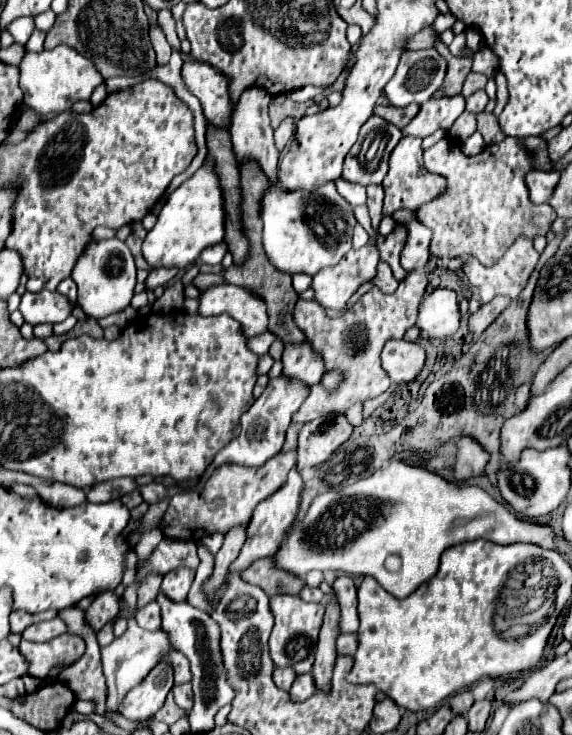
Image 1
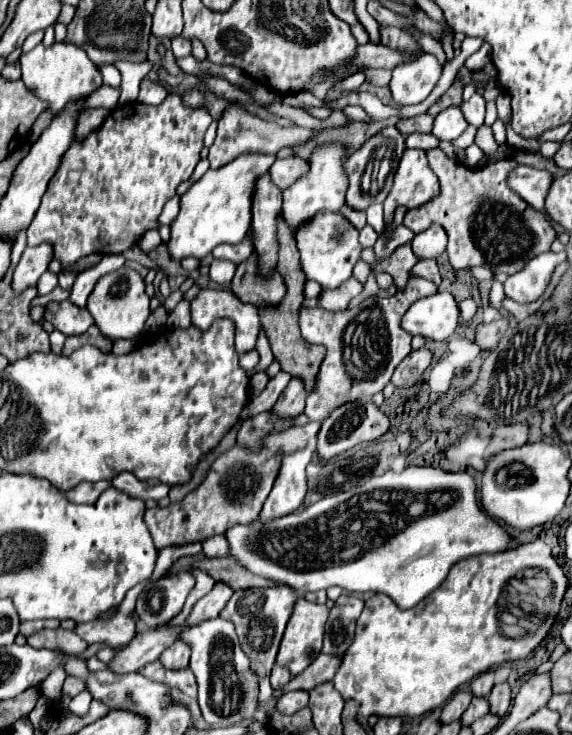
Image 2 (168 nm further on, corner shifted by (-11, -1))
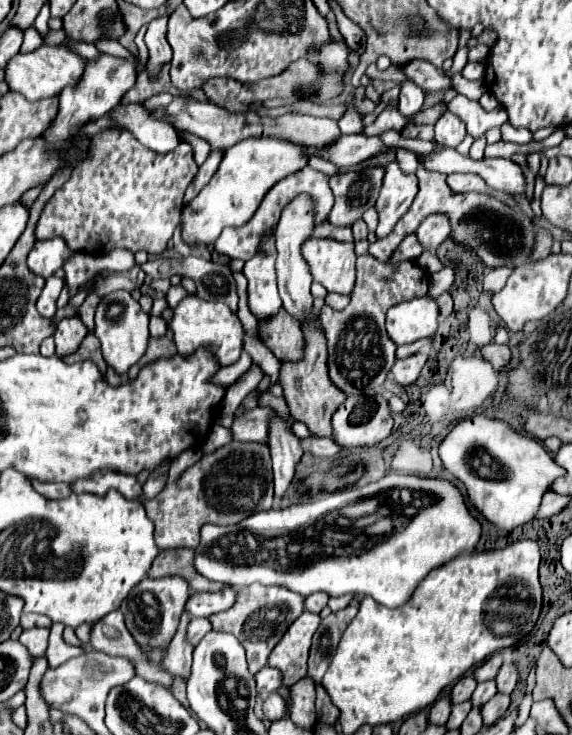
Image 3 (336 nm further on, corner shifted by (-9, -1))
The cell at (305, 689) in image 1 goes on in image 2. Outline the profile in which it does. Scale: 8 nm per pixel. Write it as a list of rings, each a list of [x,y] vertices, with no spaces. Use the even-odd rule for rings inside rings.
[[[290,691],[290,693],[284,693],[276,701],[276,709],[284,715],[292,715],[292,713],[304,709],[306,705],[308,705],[308,693],[306,691]]]

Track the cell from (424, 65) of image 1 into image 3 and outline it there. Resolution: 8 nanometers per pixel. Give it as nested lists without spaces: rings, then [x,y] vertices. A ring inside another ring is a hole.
[[[408,79],[400,85],[398,111],[402,115],[416,115],[422,107],[422,101],[424,101],[424,91],[416,83],[412,83],[412,79]]]

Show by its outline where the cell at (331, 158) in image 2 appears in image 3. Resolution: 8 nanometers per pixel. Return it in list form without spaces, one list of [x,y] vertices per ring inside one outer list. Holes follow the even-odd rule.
[[[298,195],[286,211],[282,211],[278,227],[276,227],[276,249],[278,249],[278,259],[276,259],[276,275],[278,275],[278,291],[282,297],[282,305],[290,315],[294,315],[298,321],[302,321],[308,313],[312,311],[312,295],[310,295],[310,285],[312,285],[312,275],[310,267],[306,261],[302,261],[302,245],[310,239],[314,231],[314,207],[310,207],[310,199],[306,195]]]

